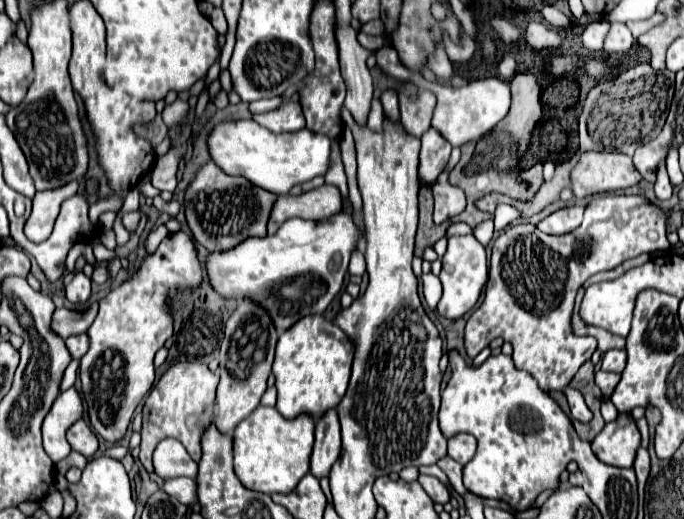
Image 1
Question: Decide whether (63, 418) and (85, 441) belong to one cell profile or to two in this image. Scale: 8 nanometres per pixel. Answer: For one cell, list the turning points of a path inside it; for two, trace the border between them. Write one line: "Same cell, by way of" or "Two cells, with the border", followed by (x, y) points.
Two cells, with the border (72, 450), (66, 438), (67, 431), (69, 430), (69, 427), (73, 425), (73, 423), (76, 423), (77, 421), (79, 421), (79, 419), (85, 418)

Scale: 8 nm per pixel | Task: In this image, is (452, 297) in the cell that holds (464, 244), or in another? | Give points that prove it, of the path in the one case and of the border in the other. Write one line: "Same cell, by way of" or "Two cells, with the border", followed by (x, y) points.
Same cell, by way of (452, 281)

